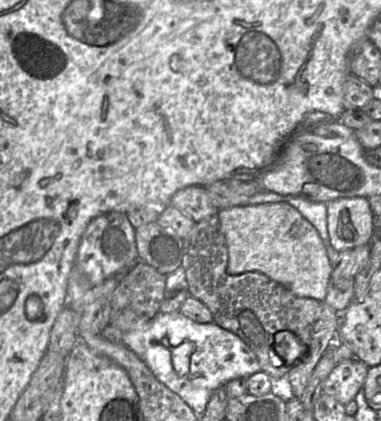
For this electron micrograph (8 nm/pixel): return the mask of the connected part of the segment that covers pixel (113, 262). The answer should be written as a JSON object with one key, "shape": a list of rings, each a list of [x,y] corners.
{"shape":[[[111,211],[93,218],[87,225],[81,236],[75,267],[92,287],[96,287],[118,272],[128,272],[137,261],[135,228],[126,213]]]}

